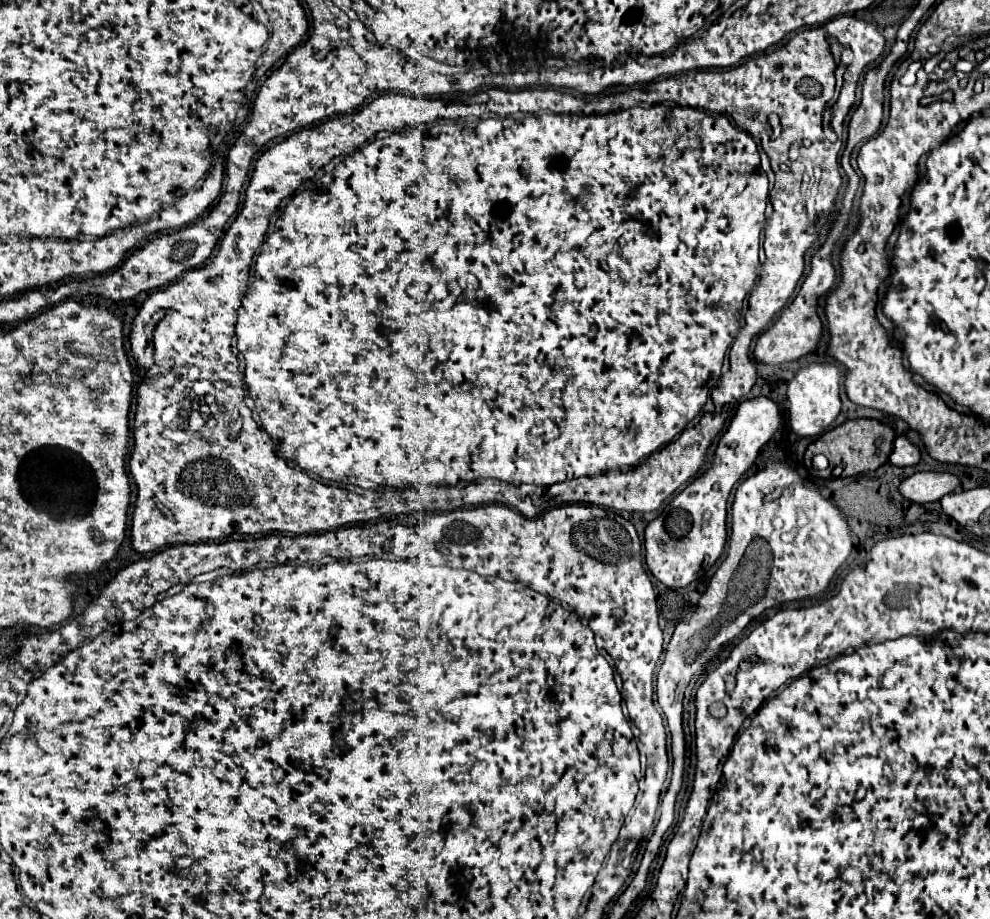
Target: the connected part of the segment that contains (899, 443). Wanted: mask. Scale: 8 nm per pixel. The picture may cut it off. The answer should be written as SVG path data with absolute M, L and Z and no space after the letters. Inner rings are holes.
M898 436L894 440L894 450L890 454L890 464L894 466L914 466L920 462L920 450L906 436Z

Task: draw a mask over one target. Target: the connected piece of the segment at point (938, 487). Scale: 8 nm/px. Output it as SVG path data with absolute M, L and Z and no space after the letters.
M916 472L900 484L900 492L918 504L936 502L942 496L954 492L960 486L960 478L948 472Z

